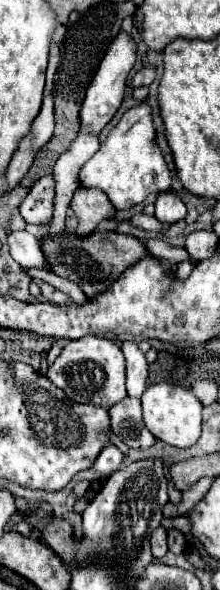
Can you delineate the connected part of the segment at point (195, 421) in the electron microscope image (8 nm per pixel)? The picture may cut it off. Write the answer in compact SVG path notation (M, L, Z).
M155 383L145 389L145 393L141 397L141 405L143 405L145 425L159 441L173 445L173 447L181 447L181 449L197 443L197 439L201 435L203 405L193 395L191 389L185 389L181 385L171 385L171 383Z

